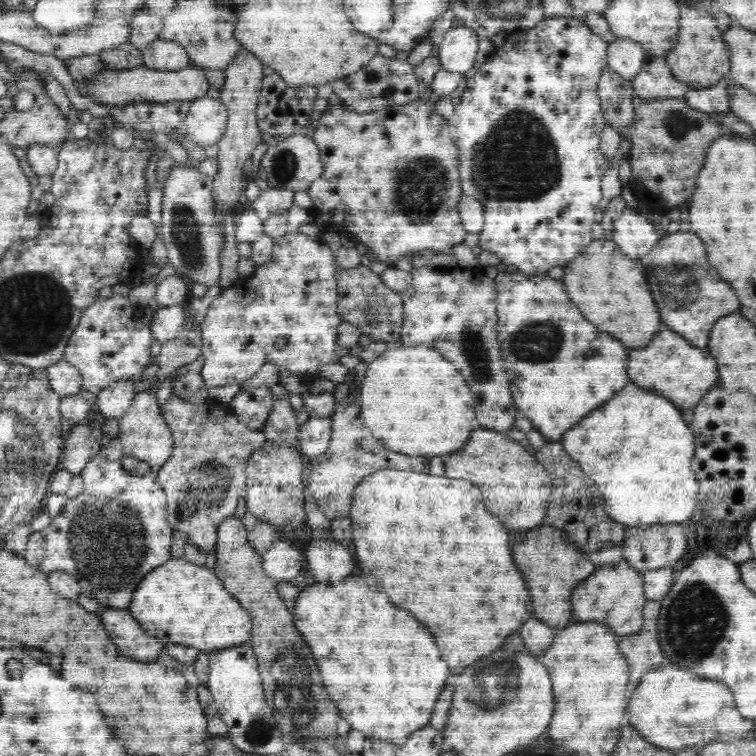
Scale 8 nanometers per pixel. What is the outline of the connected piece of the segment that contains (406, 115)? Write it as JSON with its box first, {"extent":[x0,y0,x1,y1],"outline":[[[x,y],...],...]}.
{"extent":[307,98,468,267],"outline":[[[420,98],[406,105],[392,105],[384,107],[378,112],[364,112],[358,114],[353,110],[348,110],[341,105],[329,105],[327,109],[317,115],[318,123],[313,135],[313,139],[320,149],[320,158],[323,164],[323,173],[320,178],[317,178],[310,184],[307,192],[312,199],[312,209],[315,216],[320,216],[324,220],[323,226],[320,227],[321,231],[334,231],[339,234],[350,233],[357,237],[359,242],[363,242],[364,246],[368,247],[369,255],[373,260],[383,262],[388,267],[396,266],[398,260],[404,257],[411,257],[418,254],[419,251],[430,250],[438,251],[438,253],[451,254],[452,248],[458,244],[464,243],[464,239],[468,232],[461,223],[459,217],[459,205],[462,198],[462,188],[460,176],[458,176],[459,168],[459,152],[458,147],[454,144],[450,136],[450,127],[448,126],[447,119],[440,116],[435,110],[434,105],[430,101]]]}

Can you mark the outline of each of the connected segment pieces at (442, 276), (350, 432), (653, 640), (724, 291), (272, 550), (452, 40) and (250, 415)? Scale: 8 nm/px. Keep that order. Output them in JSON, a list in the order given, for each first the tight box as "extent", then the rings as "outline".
[{"extent":[400,266,518,435],"outline":[[[431,266],[414,267],[411,276],[412,285],[401,292],[404,322],[400,344],[429,346],[454,363],[472,390],[478,424],[488,430],[516,435],[514,422],[518,417],[518,410],[514,405],[497,339],[495,280],[487,278],[481,269],[459,267],[444,270]]]},{"extent":[303,384,432,520],"outline":[[[352,384],[347,397],[337,403],[331,417],[332,430],[328,448],[320,456],[311,459],[311,473],[306,476],[303,483],[305,494],[312,498],[312,502],[320,509],[320,512],[330,520],[349,516],[352,492],[362,482],[362,478],[366,478],[368,474],[374,474],[376,470],[392,468],[420,472],[420,474],[428,474],[432,471],[430,458],[410,456],[390,450],[368,430],[361,413],[359,390],[360,387],[356,388]]]},{"extent":[620,601,667,680],"outline":[[[661,601],[644,602],[644,624],[640,632],[632,636],[621,637],[620,652],[630,662],[630,680],[640,680],[646,672],[667,663],[658,638],[658,616]]]},{"extent":[640,231,742,348],"outline":[[[676,231],[675,233],[666,234],[652,248],[652,251],[649,251],[640,260],[645,269],[646,278],[648,278],[647,283],[652,286],[652,294],[654,294],[662,324],[668,330],[674,330],[680,336],[688,338],[692,346],[706,348],[714,324],[726,315],[739,312],[742,306],[732,286],[721,278],[718,280],[718,275],[713,269],[710,270],[710,266],[706,262],[706,254],[704,254],[704,244],[692,232]]]},{"extent":[261,540,306,582],"outline":[[[290,540],[275,542],[261,557],[263,569],[266,571],[266,574],[277,582],[294,581],[294,578],[296,578],[298,574],[302,574],[306,567],[303,550],[299,547],[295,547]]]},{"extent":[437,23,479,75],"outline":[[[456,23],[439,45],[440,52],[437,57],[441,68],[462,75],[468,72],[478,54],[479,42],[479,36],[471,28]]]},{"extent":[230,387,274,431],"outline":[[[264,387],[245,390],[233,397],[230,409],[250,430],[262,431],[274,406],[274,398]]]}]

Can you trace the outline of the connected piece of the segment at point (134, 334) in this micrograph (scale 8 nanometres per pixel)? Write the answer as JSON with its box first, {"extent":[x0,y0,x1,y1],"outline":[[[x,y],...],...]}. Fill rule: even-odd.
{"extent":[63,292,152,394],"outline":[[[115,292],[109,298],[98,298],[88,306],[80,318],[64,352],[63,360],[75,366],[83,381],[83,389],[98,394],[120,380],[132,379],[136,372],[147,366],[152,357],[152,333],[144,324],[143,310],[132,304],[130,298]]]}

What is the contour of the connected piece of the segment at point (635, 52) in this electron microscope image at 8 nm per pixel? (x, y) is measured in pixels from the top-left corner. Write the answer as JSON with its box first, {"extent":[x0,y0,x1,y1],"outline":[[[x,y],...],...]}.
{"extent":[606,38,648,81],"outline":[[[617,38],[608,44],[606,54],[607,66],[622,78],[632,81],[640,72],[641,66],[647,62],[648,54],[638,42],[628,38]]]}

